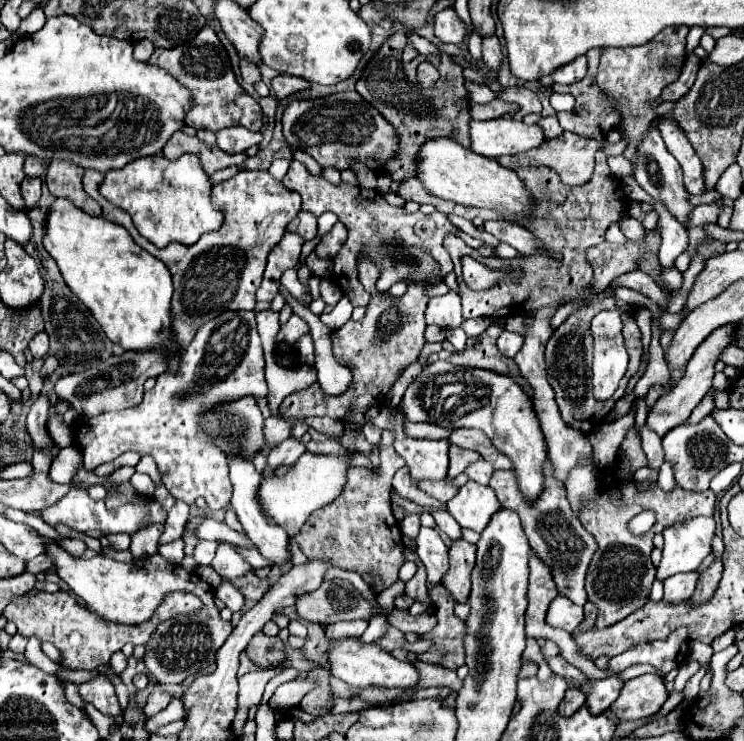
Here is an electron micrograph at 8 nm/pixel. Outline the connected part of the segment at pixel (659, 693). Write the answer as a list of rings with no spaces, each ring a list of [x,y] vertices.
[[[643,674],[625,682],[621,696],[611,704],[611,712],[619,720],[649,718],[661,710],[669,692],[657,674]]]

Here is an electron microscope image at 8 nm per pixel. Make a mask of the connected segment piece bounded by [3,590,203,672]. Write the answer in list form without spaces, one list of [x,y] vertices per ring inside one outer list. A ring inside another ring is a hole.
[[[29,592],[15,596],[7,608],[3,610],[3,616],[7,620],[13,620],[17,626],[17,632],[23,636],[37,636],[39,640],[51,642],[61,652],[61,664],[69,670],[87,670],[95,672],[99,666],[108,666],[113,652],[121,650],[127,642],[131,644],[145,644],[156,629],[161,620],[167,620],[177,614],[189,614],[199,610],[203,604],[193,594],[171,594],[157,610],[157,614],[143,624],[131,626],[124,624],[107,624],[97,614],[89,612],[85,606],[81,606],[69,592]]]

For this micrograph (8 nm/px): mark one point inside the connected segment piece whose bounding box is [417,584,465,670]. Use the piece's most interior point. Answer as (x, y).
(447, 642)

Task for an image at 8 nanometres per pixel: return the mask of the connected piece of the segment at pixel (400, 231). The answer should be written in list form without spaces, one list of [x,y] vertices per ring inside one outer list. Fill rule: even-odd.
[[[293,160],[289,166],[287,176],[283,178],[283,184],[289,190],[295,190],[303,198],[303,210],[313,212],[315,216],[323,212],[333,212],[337,218],[347,226],[349,238],[341,246],[341,250],[333,256],[333,274],[331,280],[341,288],[341,292],[351,300],[353,306],[367,306],[369,294],[363,290],[359,278],[357,278],[357,254],[361,250],[367,250],[371,258],[381,266],[381,276],[377,280],[377,290],[387,292],[397,280],[413,280],[423,278],[431,270],[439,270],[441,276],[453,270],[453,262],[449,258],[449,252],[443,246],[443,238],[451,234],[453,226],[441,212],[433,212],[425,216],[423,212],[407,212],[405,208],[393,208],[385,202],[385,198],[377,190],[367,190],[341,184],[333,186],[321,176],[313,176],[307,172],[307,168]],[[363,194],[363,198],[361,198]],[[363,200],[363,204],[361,204]],[[431,258],[431,260],[429,260]]]

